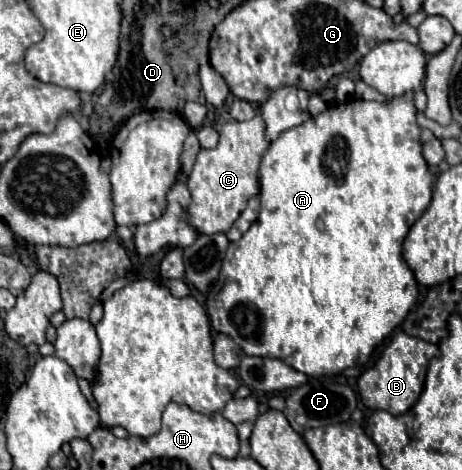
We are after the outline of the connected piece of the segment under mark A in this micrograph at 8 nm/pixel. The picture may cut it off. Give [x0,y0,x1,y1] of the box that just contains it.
[205,95,433,377]

